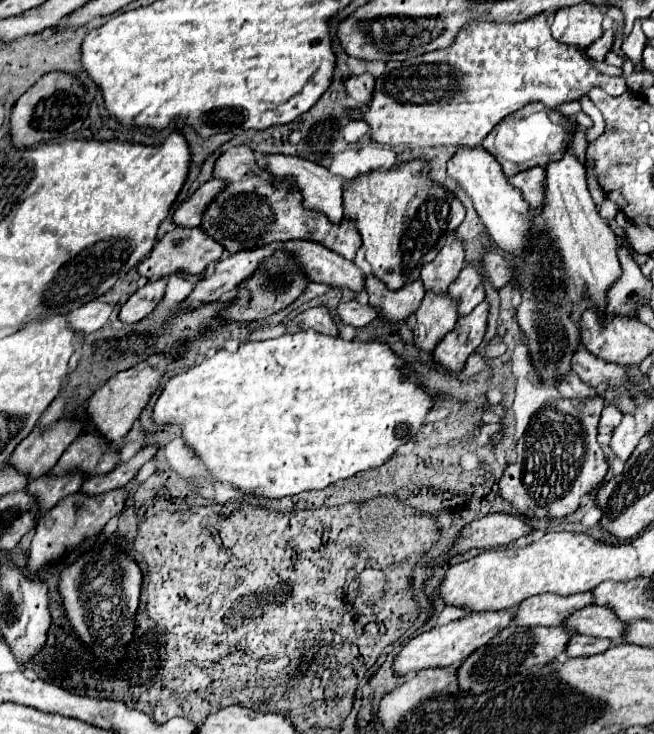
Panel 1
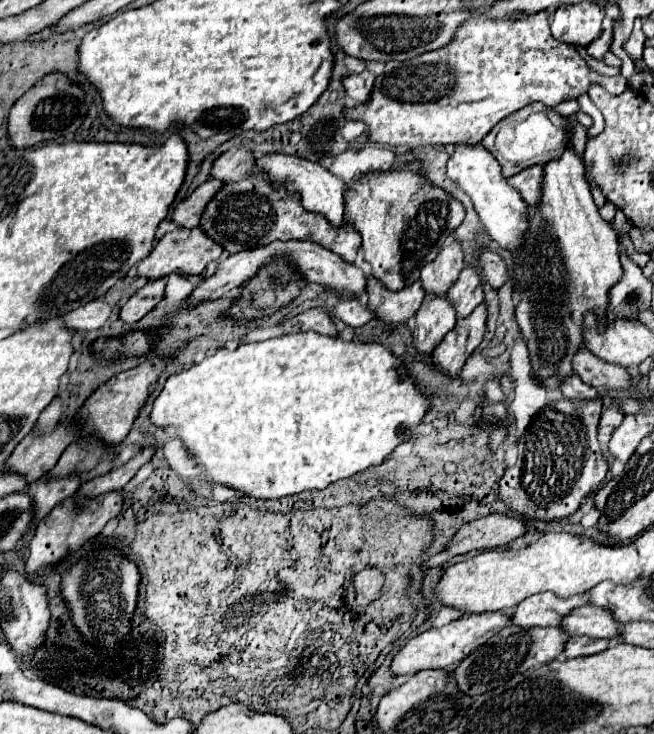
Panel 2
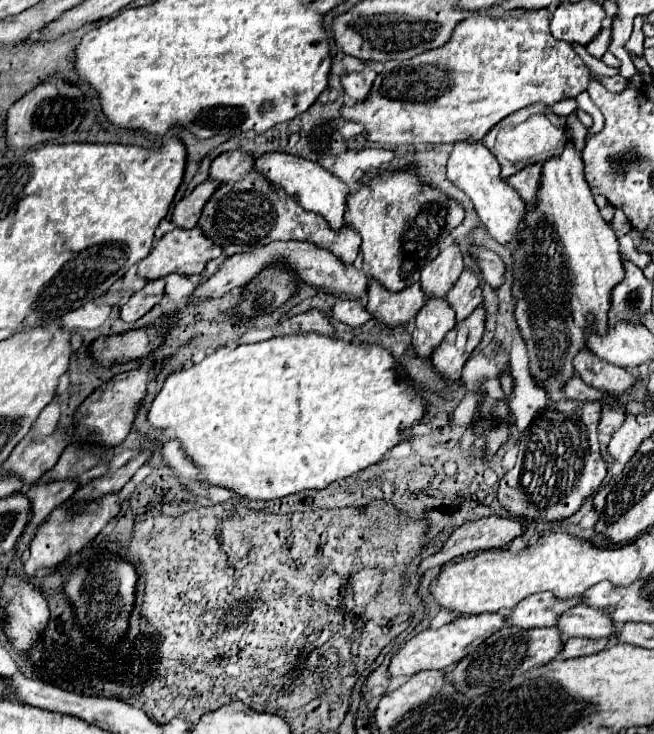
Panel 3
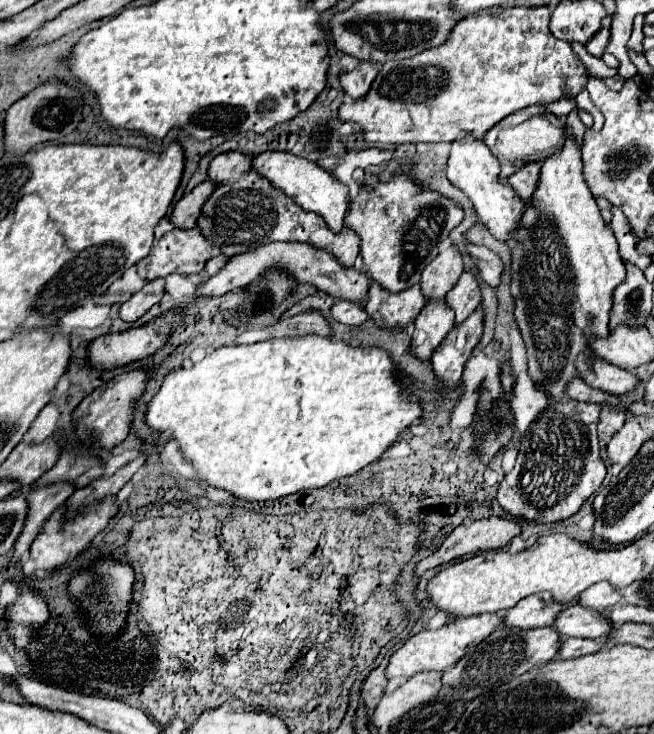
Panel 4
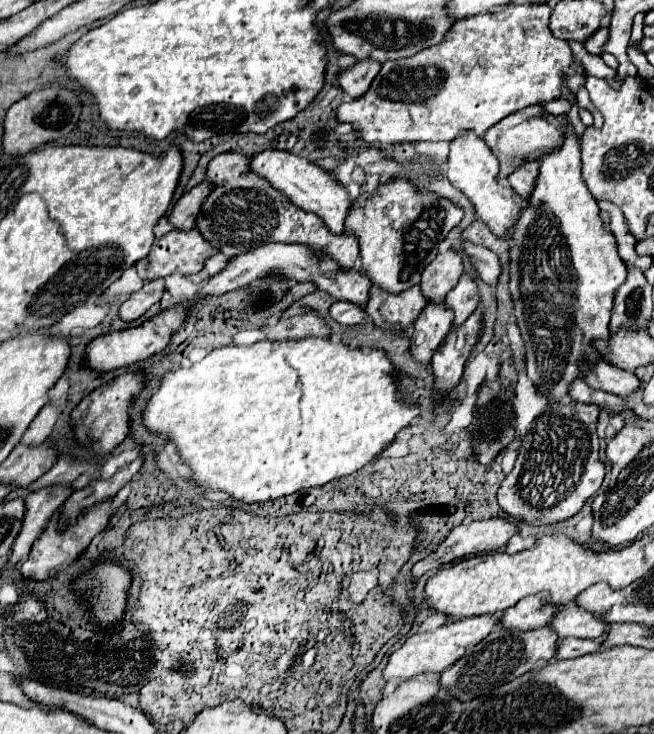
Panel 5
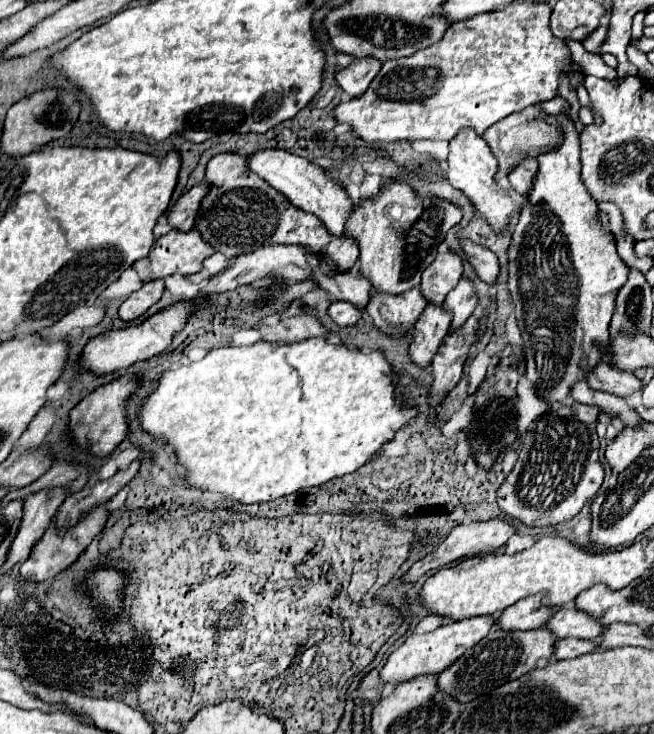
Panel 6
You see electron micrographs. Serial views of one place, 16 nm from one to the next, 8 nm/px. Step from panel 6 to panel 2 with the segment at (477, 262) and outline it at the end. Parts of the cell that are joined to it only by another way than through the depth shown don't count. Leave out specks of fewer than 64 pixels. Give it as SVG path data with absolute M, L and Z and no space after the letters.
M484 250L480 254L480 268L482 268L482 276L484 280L492 286L492 288L500 288L506 284L508 280L508 264L504 262L504 258L492 250Z

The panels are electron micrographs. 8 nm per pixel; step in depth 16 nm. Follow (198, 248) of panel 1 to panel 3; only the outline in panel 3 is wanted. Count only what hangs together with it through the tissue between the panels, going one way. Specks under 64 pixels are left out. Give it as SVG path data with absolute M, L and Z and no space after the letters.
M174 228L172 232L164 234L158 244L152 248L152 252L138 262L138 276L146 278L146 280L156 280L156 278L164 278L172 272L176 274L200 274L206 264L214 258L218 258L222 254L222 248L212 244L212 240L208 240L200 228L192 228L192 230L182 230L182 228Z

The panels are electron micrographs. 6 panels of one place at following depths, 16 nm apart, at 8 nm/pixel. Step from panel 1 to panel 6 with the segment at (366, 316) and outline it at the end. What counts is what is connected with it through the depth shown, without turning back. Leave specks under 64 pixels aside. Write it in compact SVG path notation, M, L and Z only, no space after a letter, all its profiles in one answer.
M332 302L332 306L328 308L328 314L340 326L354 326L364 318L364 312L350 302Z

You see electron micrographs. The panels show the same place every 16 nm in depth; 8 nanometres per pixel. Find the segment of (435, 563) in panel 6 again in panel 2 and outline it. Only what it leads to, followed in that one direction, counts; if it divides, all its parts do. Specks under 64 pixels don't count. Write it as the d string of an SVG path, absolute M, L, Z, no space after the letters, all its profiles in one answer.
M504 514L484 516L480 520L474 520L466 526L462 526L456 532L454 540L450 542L448 550L430 558L424 566L426 568L442 566L450 558L454 558L458 554L466 554L470 550L490 550L490 548L508 546L516 538L524 536L528 530L530 530L528 524L516 516L504 516Z

